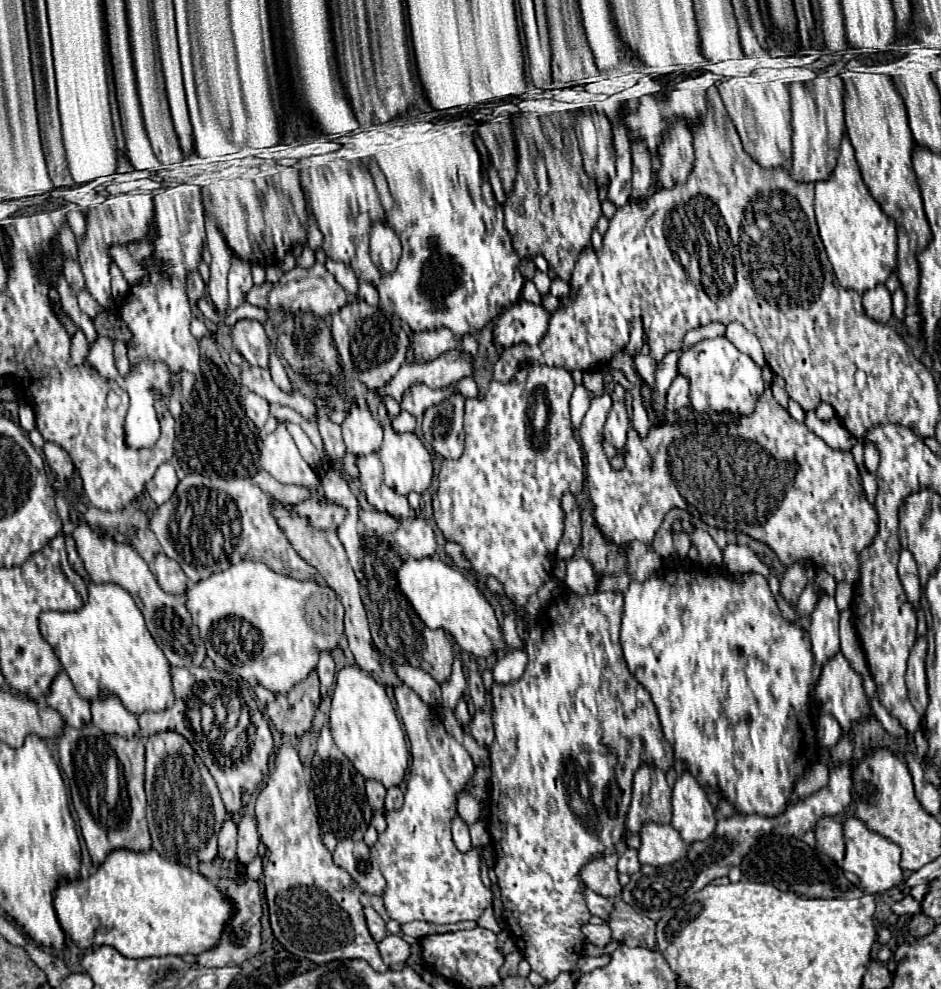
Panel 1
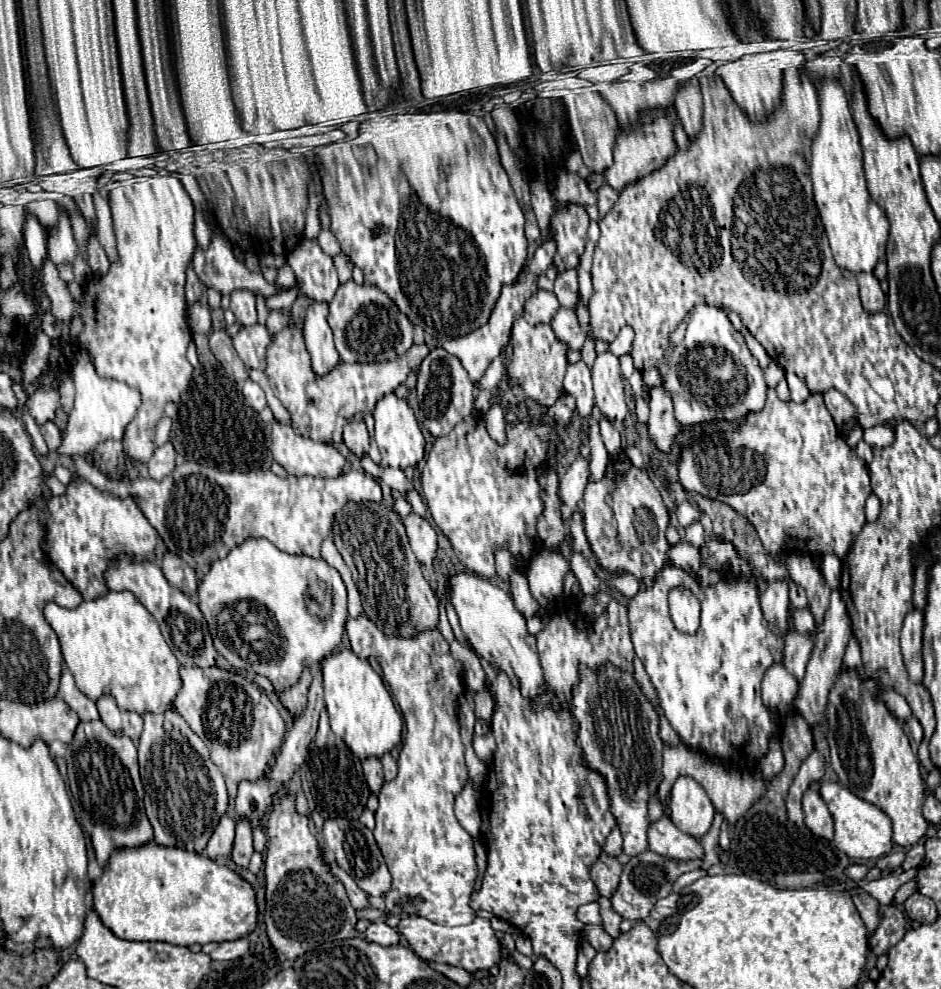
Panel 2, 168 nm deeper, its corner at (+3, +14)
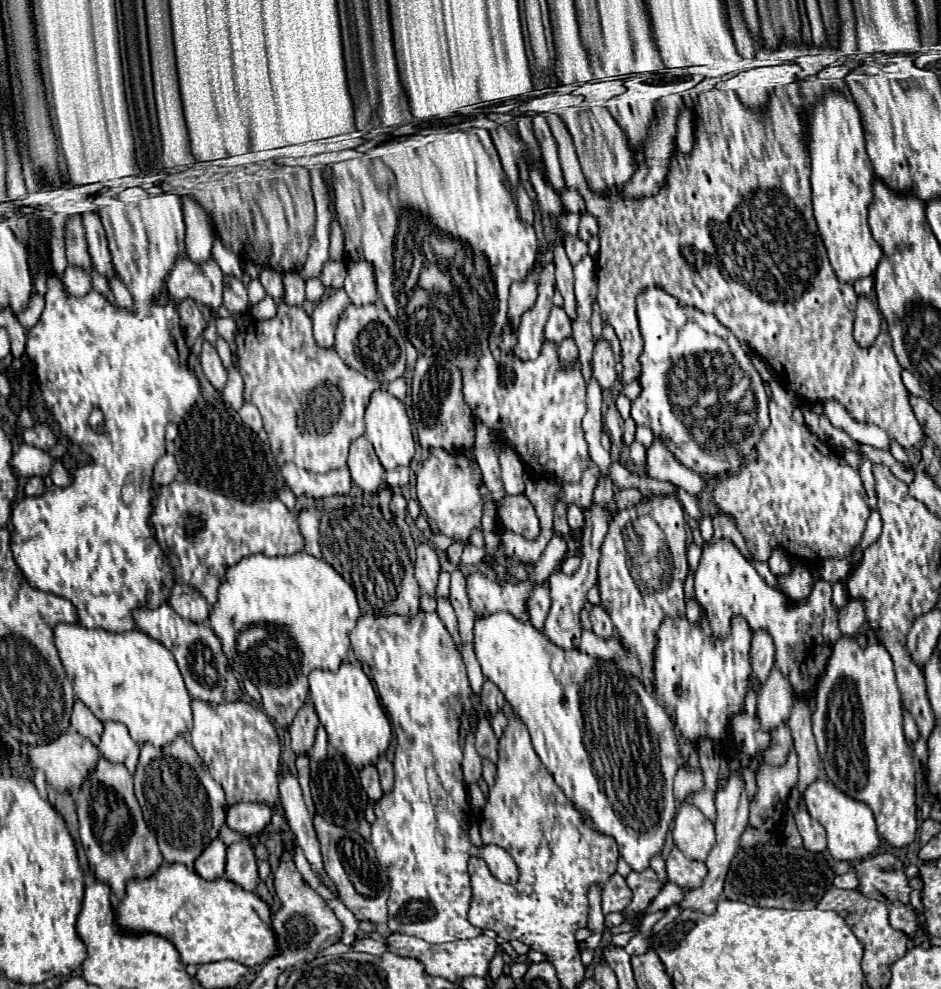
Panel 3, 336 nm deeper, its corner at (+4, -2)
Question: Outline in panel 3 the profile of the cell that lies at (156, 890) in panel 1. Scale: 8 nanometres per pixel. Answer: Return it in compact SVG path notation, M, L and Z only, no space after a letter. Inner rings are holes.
M166 862L150 878L128 880L126 896L114 914L122 932L158 934L170 940L184 964L236 960L244 966L260 966L276 954L272 914L266 902L226 878L204 880L184 864Z

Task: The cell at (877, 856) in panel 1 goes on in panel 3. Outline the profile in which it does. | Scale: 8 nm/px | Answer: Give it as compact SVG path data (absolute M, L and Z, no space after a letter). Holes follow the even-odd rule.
M816 780L812 786L808 786L804 792L804 800L810 816L826 828L828 850L834 860L860 862L878 850L880 836L876 832L872 810L864 802L856 802L848 798L844 792L840 792L836 786L828 784L826 780Z

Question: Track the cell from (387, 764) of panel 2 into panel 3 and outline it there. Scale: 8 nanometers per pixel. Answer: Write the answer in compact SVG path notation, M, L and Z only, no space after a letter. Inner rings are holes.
M382 756L376 764L378 768L378 774L380 774L380 782L382 782L382 790L384 792L390 792L392 790L392 784L394 784L394 768L392 764L386 760L386 756Z

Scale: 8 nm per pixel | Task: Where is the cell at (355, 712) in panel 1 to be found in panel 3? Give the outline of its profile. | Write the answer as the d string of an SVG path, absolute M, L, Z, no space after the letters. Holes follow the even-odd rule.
M346 662L336 674L314 670L310 674L310 698L322 726L328 732L328 742L358 770L368 764L376 764L376 760L388 750L392 742L392 726L370 678L362 672L360 666Z

